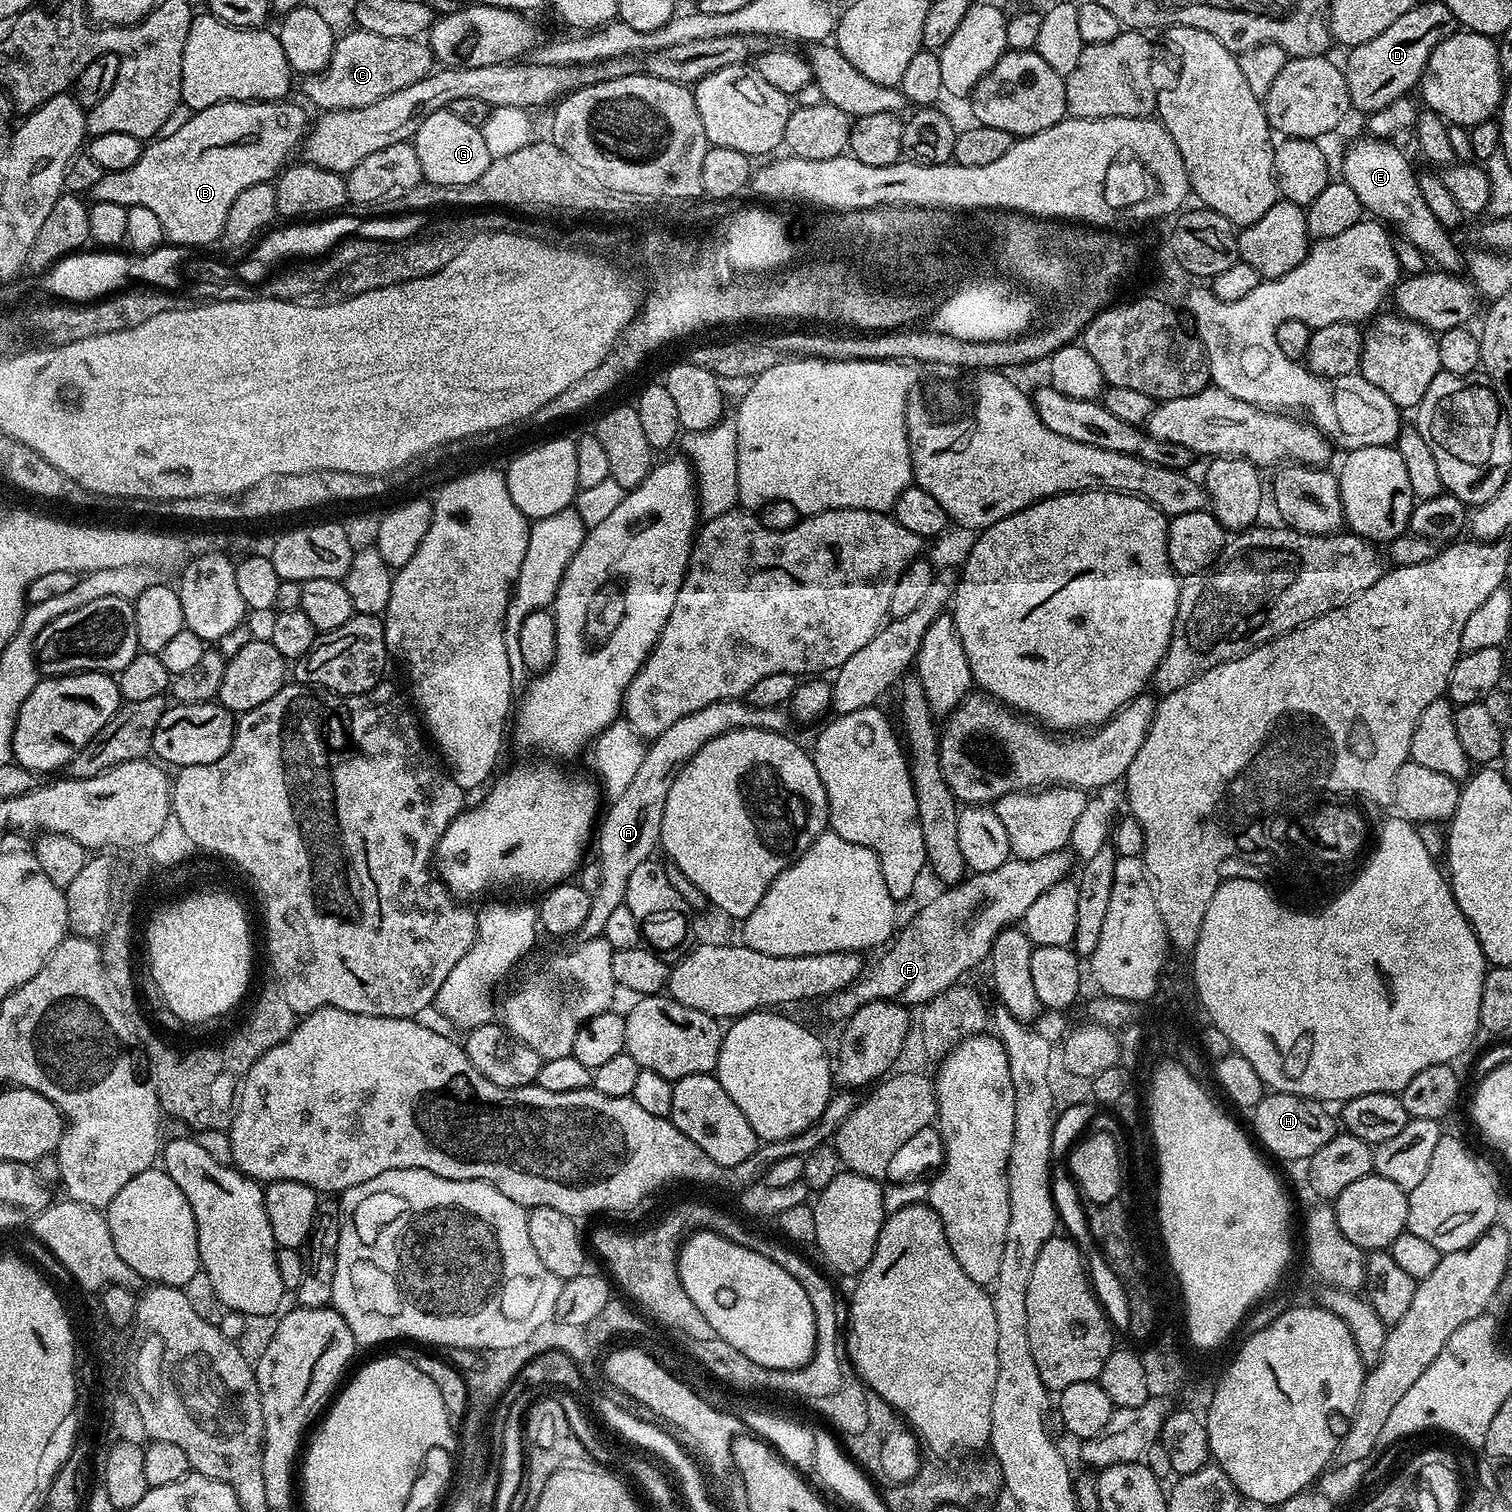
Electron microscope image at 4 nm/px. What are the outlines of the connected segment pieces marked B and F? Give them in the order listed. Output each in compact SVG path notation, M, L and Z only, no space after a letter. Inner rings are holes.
M223 100L220 104L193 111L189 121L184 126L179 127L173 135L164 139L153 139L145 147L143 154L138 158L138 162L134 162L134 166L126 166L126 170L105 172L102 182L98 182L98 186L92 188L90 193L91 199L95 202L118 202L118 206L126 209L134 206L146 207L151 213L155 213L155 217L162 224L165 237L173 245L212 244L215 240L219 241L224 233L226 214L230 214L230 206L234 202L234 198L238 198L238 194L242 194L242 190L246 190L250 186L271 181L289 163L290 157L288 155L295 148L297 151L301 147L302 141L310 127L310 116L308 120L307 114L298 105L288 103L274 100Z
M1061 850L1054 854L1046 854L1042 858L1033 860L1017 860L1010 858L998 870L989 872L972 872L967 878L955 886L945 887L934 902L929 905L919 905L918 913L908 925L901 927L895 933L891 941L888 953L880 960L880 965L860 979L850 988L835 993L827 1001L828 1012L837 1022L843 1022L849 1016L853 1016L859 1008L866 1006L875 1000L894 1000L905 1005L917 1006L930 1001L946 989L952 987L961 979L963 972L971 970L975 964L980 964L989 959L994 938L1003 928L1013 927L1017 922L1023 921L1026 910L1034 906L1035 900L1046 894L1050 886L1054 886L1059 880L1069 879L1072 868L1072 856L1068 850Z

